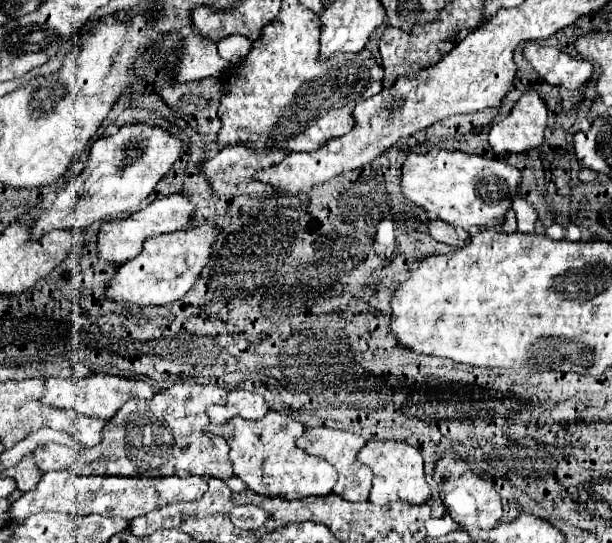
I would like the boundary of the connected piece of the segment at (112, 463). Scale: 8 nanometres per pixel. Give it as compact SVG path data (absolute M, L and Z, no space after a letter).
M180 383L170 389L156 393L152 399L130 399L126 401L116 417L104 427L104 437L94 447L72 449L68 445L44 443L34 451L36 465L40 469L70 469L72 473L100 473L100 475L210 475L218 479L228 479L234 475L232 463L228 459L230 447L218 435L204 433L204 425L210 423L206 407L214 403L224 403L226 389L216 385L190 385Z

